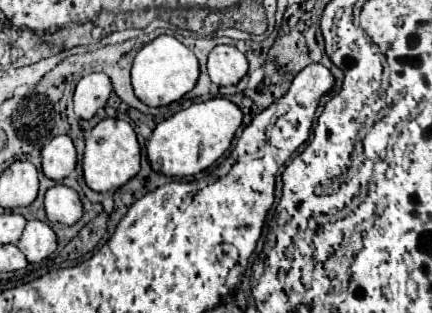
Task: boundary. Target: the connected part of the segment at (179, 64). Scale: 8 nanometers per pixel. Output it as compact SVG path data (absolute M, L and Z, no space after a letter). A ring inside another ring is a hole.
M157 36L153 42L143 46L135 56L131 68L135 96L147 106L167 106L183 98L189 90L195 88L197 78L199 78L199 62L195 54L173 36Z

